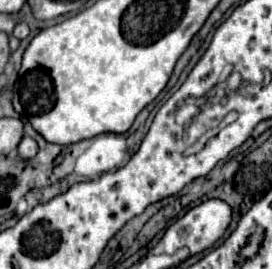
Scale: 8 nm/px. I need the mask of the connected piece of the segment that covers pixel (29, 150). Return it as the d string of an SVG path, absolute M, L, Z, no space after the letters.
M24 136L22 142L20 142L20 146L18 146L18 152L20 152L22 158L32 158L32 156L36 156L36 152L38 152L36 140L30 138L30 136Z

